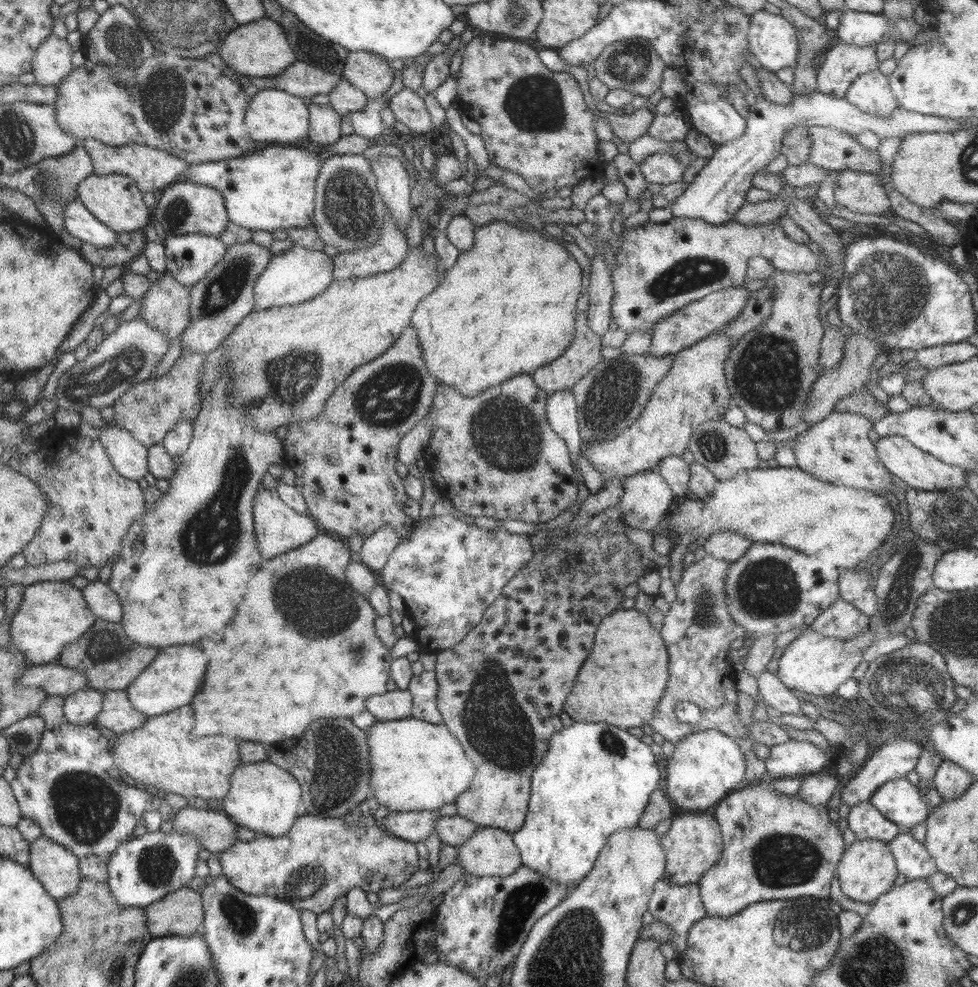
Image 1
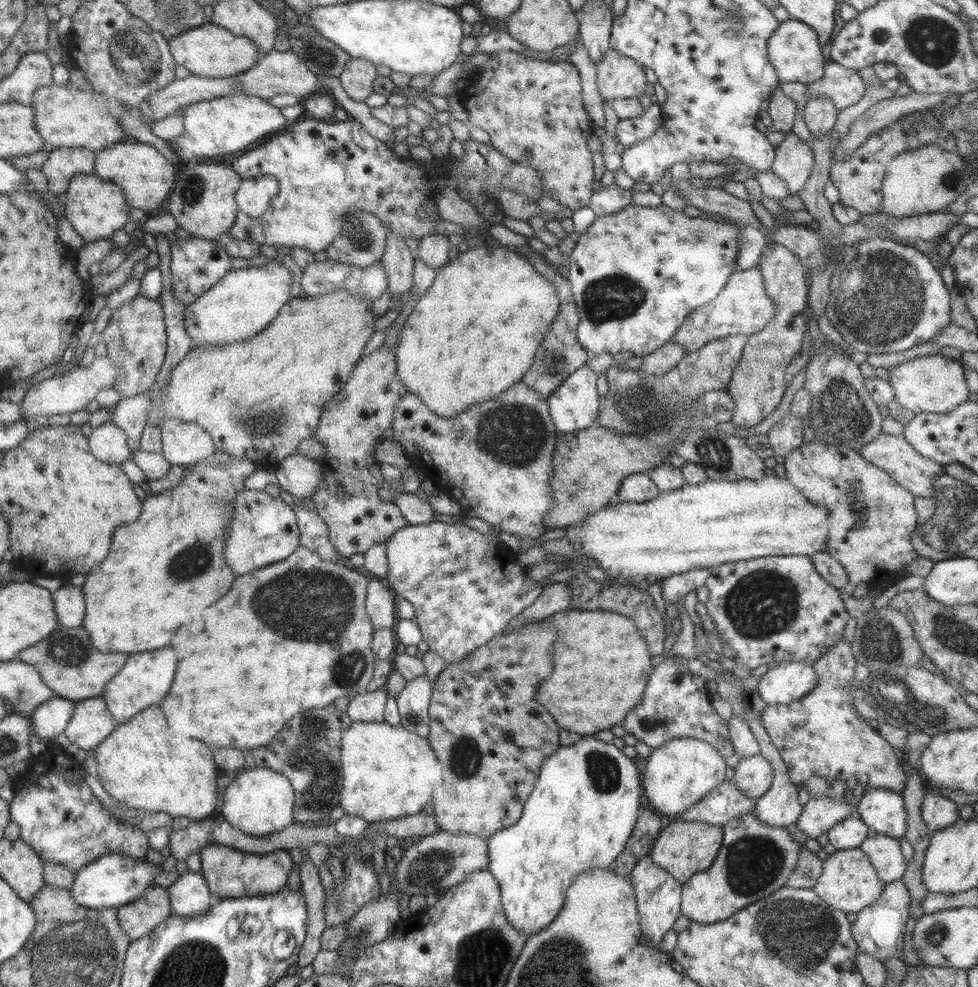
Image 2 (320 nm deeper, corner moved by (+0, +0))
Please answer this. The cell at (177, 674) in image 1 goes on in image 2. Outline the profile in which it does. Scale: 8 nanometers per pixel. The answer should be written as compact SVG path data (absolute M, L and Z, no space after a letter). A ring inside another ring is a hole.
M160 648L154 652L142 652L128 655L128 662L124 664L111 683L104 688L101 696L107 704L116 722L128 722L134 715L138 715L143 708L157 705L166 692L170 690L176 674L176 652L172 648Z

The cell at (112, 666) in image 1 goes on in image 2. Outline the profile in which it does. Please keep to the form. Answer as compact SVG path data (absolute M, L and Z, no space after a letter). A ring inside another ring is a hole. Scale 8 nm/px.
M60 627L46 639L40 640L36 646L20 652L18 660L39 669L44 685L52 689L56 696L76 702L101 697L104 694L104 688L128 662L128 655L102 653L93 648L90 635L84 631L83 627ZM98 654L100 654L100 670L92 670L96 668Z

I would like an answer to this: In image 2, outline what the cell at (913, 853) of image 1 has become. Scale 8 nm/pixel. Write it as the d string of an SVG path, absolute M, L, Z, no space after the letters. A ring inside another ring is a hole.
M871 832L859 846L885 885L902 878L907 869L908 861L902 855L899 841L891 836Z

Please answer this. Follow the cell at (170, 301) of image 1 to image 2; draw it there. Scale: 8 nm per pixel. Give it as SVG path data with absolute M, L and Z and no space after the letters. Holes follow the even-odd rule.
M138 295L112 313L107 327L101 332L99 338L107 346L107 356L117 366L113 388L118 390L122 399L127 399L141 392L150 391L166 362L166 312L159 299L153 300Z

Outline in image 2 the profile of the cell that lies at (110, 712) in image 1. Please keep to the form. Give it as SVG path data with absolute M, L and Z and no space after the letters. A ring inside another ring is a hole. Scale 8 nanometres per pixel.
M101 697L76 701L64 734L84 751L98 747L118 726Z

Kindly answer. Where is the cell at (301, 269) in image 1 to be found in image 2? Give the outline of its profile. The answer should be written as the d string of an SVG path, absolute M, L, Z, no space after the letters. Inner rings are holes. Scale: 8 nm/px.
M259 260L255 267L236 269L217 283L211 290L204 292L192 304L186 305L182 318L185 331L198 346L217 346L217 344L227 344L227 342L240 342L247 338L253 338L263 331L268 324L279 315L283 306L288 300L288 284L292 282L292 276L288 280L288 270L282 263L274 263L273 260Z

